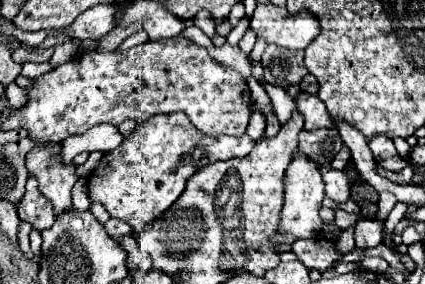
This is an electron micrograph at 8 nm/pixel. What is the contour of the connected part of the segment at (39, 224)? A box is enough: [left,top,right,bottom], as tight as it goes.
[18,178,56,232]

